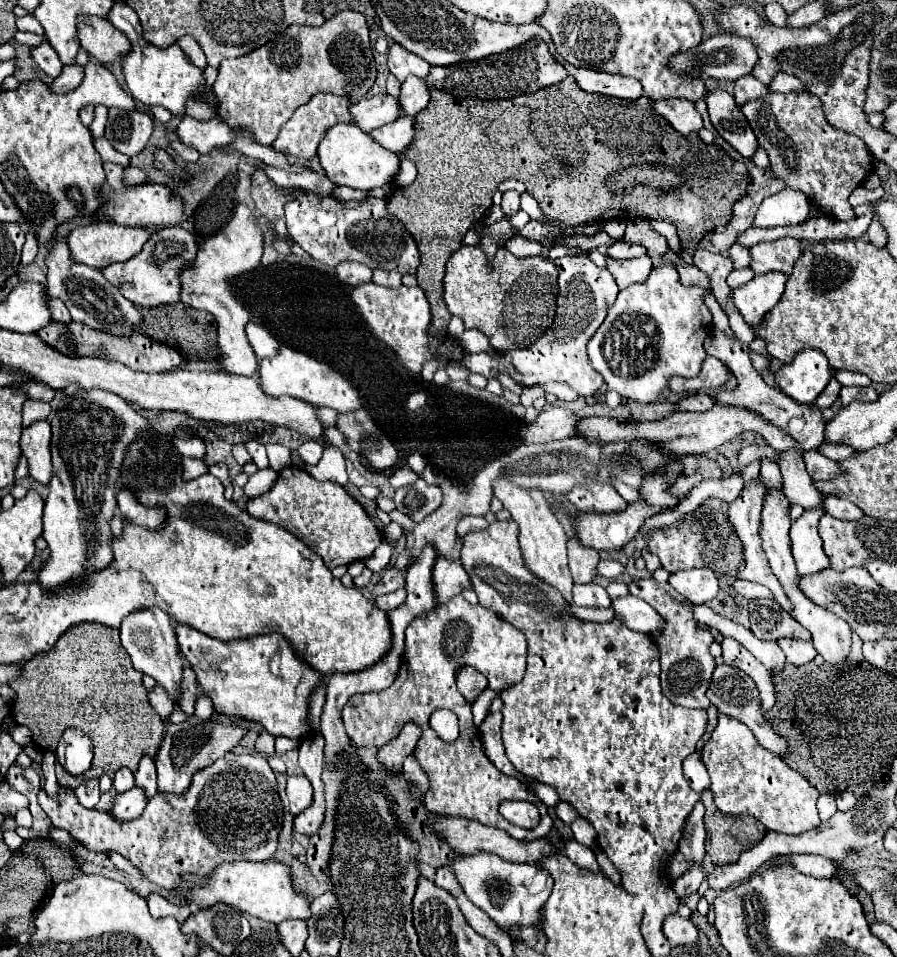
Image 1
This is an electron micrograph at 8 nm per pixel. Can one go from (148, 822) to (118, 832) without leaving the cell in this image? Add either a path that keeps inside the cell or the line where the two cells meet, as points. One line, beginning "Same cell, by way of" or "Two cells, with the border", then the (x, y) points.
Same cell, by way of (119, 834)

